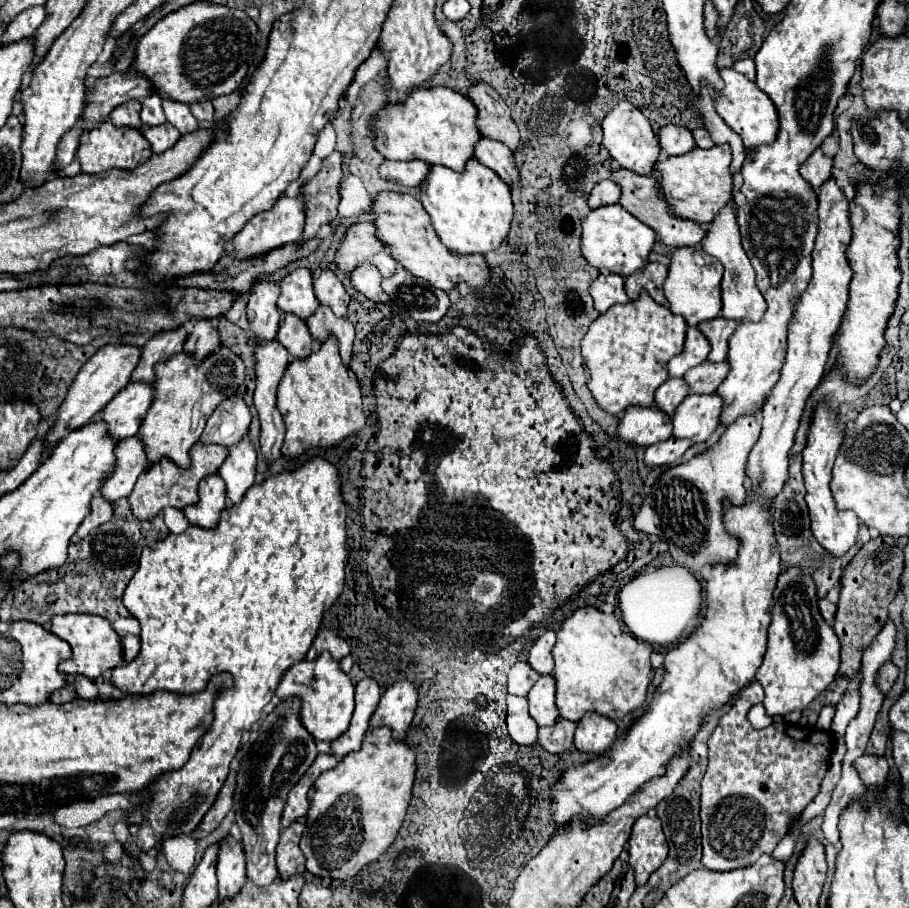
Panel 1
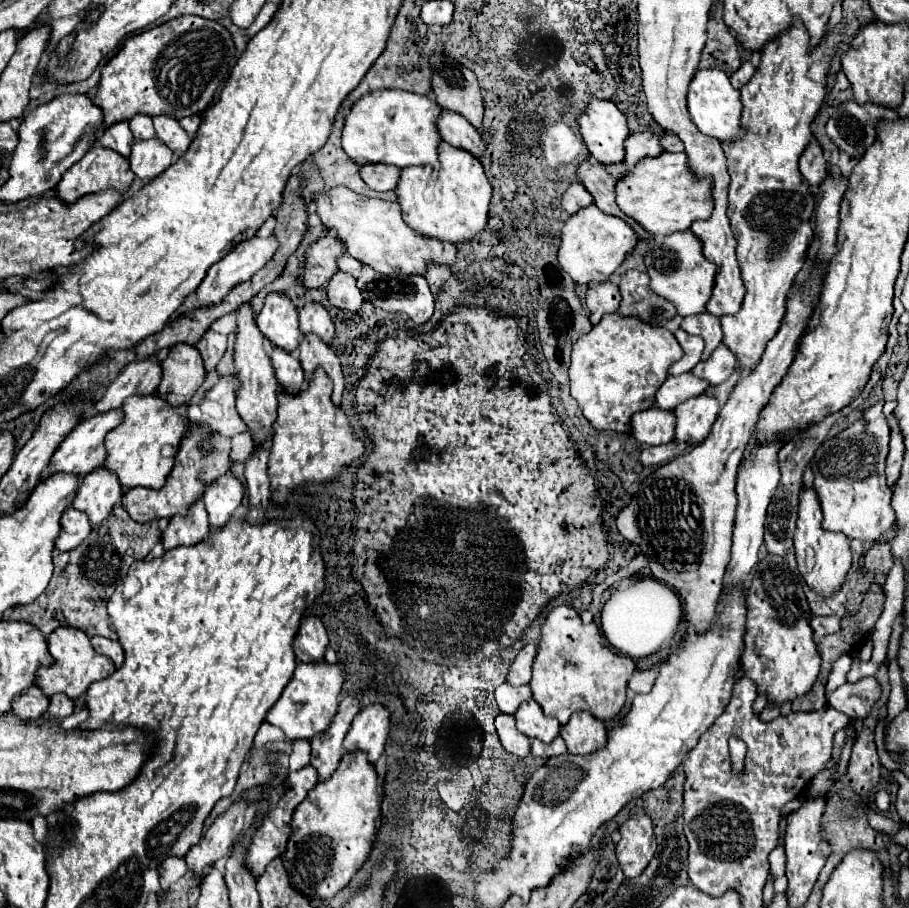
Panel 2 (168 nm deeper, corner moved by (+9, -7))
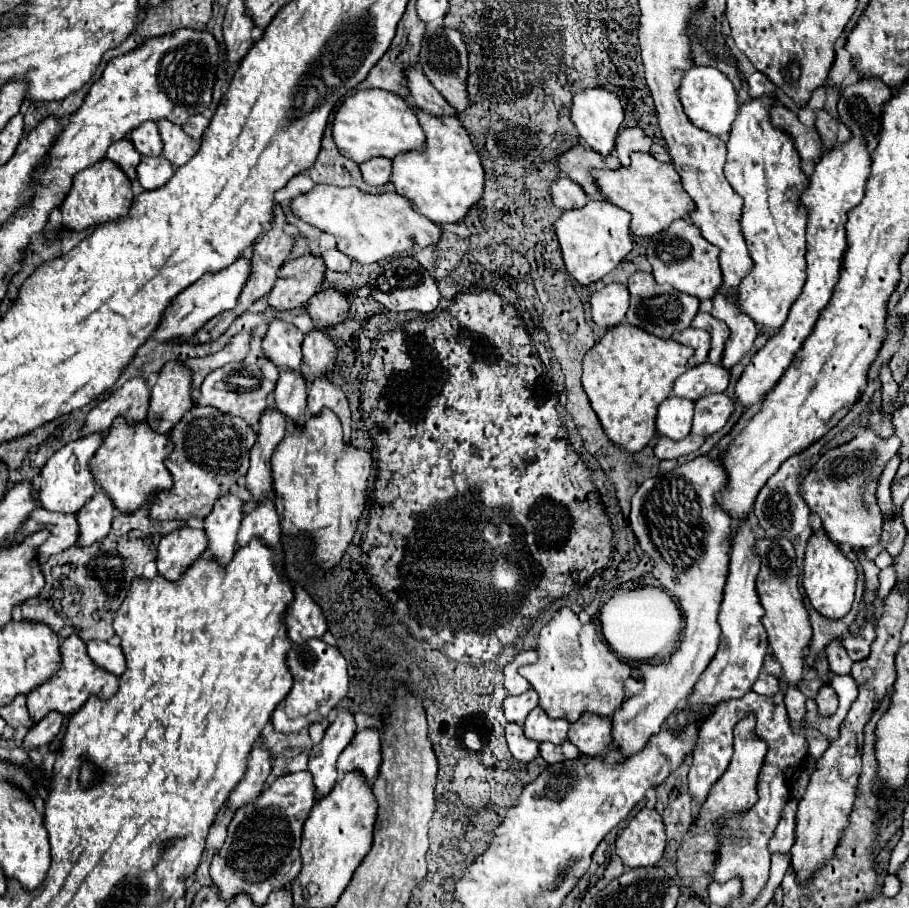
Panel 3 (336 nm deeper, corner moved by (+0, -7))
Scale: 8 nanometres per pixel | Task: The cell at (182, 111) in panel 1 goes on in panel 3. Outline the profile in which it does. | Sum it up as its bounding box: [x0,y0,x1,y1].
[157,120,199,168]

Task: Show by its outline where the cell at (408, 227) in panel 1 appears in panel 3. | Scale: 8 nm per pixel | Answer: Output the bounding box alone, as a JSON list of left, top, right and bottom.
[291,184,441,264]

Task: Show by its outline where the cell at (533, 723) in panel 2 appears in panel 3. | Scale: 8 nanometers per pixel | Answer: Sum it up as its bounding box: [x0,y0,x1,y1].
[525,706,569,744]

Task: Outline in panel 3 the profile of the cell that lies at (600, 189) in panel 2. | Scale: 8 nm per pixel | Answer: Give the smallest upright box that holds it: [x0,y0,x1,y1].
[557,144,621,200]

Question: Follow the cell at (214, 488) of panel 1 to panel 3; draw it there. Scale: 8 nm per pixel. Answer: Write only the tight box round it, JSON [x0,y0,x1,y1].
[157,526,207,580]

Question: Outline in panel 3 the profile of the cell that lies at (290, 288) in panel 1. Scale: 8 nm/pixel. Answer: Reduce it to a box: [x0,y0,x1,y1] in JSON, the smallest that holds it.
[263,320,303,370]

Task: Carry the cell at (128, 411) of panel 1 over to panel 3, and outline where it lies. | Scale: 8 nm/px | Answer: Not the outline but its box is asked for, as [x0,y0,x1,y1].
[39,436,103,514]

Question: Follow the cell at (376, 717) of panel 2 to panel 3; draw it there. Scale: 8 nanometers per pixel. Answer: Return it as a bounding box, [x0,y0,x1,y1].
[337,728,381,782]

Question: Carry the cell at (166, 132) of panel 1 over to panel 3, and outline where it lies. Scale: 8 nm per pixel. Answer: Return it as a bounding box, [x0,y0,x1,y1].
[137,156,173,190]

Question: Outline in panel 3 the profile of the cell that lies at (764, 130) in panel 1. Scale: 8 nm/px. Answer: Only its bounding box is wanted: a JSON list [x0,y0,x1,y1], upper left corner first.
[677,66,737,138]

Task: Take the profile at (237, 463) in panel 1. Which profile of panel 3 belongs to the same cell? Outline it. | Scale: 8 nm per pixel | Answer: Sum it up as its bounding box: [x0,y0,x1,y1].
[205,494,243,568]

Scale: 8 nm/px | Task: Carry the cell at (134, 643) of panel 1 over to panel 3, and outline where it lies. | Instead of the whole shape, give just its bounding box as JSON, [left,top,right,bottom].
[87,640,125,676]

